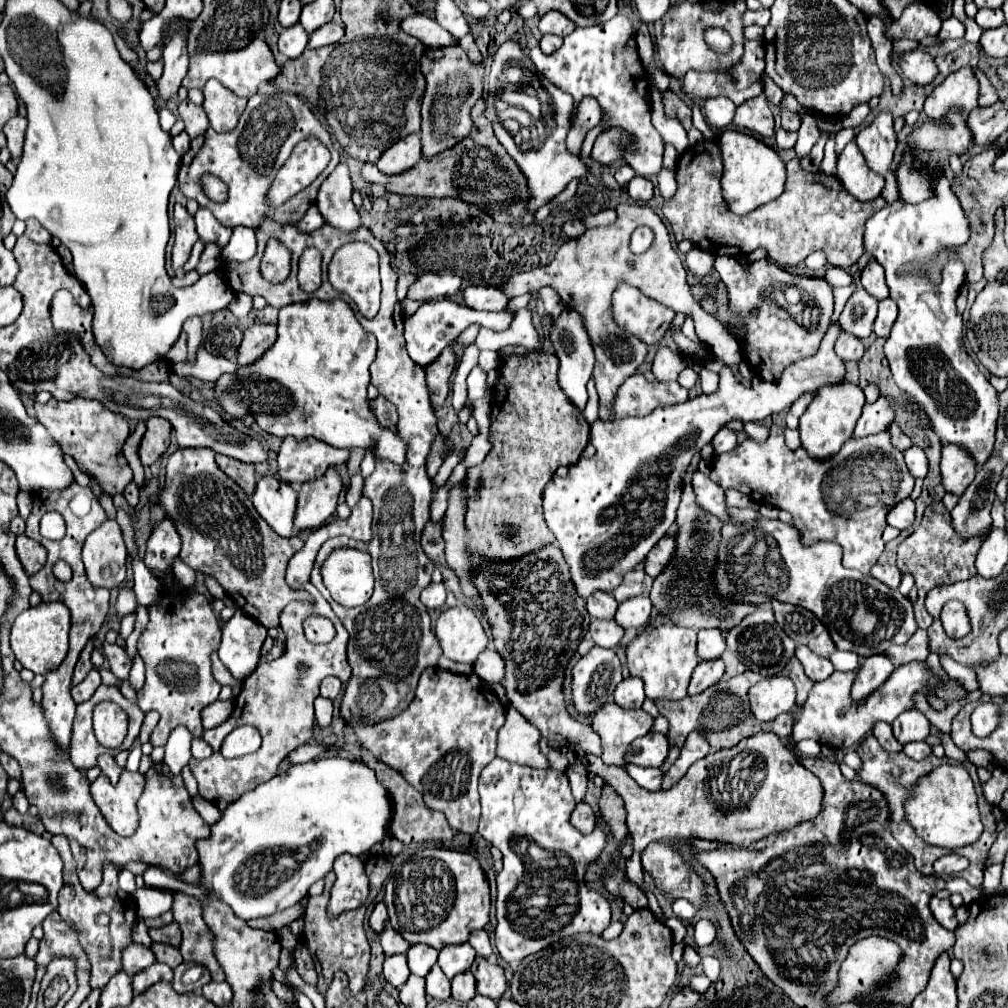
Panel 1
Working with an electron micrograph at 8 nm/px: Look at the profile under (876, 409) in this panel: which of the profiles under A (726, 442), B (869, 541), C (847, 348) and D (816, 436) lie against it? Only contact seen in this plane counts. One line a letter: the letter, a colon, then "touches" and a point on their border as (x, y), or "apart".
A: apart
B: touches (869, 434)
C: apart
D: touches (858, 419)

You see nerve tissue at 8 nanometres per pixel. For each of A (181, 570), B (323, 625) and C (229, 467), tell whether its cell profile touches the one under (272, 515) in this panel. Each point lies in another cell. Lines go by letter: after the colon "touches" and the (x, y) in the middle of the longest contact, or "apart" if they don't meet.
A: apart
B: apart
C: touches (255, 488)

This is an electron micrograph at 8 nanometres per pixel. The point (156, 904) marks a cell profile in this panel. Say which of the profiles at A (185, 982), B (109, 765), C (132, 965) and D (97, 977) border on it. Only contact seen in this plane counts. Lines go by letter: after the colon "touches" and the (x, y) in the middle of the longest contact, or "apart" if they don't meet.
A: apart
B: apart
C: apart
D: touches (135, 907)

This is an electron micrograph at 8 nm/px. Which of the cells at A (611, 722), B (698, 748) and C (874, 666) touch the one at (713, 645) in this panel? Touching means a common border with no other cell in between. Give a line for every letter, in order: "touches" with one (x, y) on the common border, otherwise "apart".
A: apart
B: apart
C: apart

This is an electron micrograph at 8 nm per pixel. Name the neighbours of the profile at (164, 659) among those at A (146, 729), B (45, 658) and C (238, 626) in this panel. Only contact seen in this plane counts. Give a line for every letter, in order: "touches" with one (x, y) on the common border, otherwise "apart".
A: touches (156, 723)
B: apart
C: touches (221, 637)

